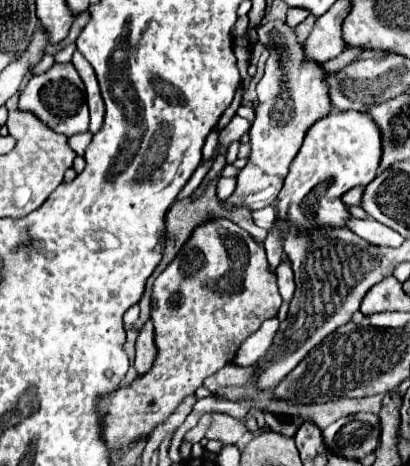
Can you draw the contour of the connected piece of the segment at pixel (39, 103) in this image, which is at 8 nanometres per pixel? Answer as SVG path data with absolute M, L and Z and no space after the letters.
M70 62L54 64L48 72L40 74L40 76L32 76L32 80L28 82L28 86L24 88L24 92L20 96L18 106L20 106L20 110L30 110L30 112L38 114L38 118L46 126L50 126L54 132L60 132L68 138L74 134L86 132L88 124L90 124L84 82L80 80L76 68Z

